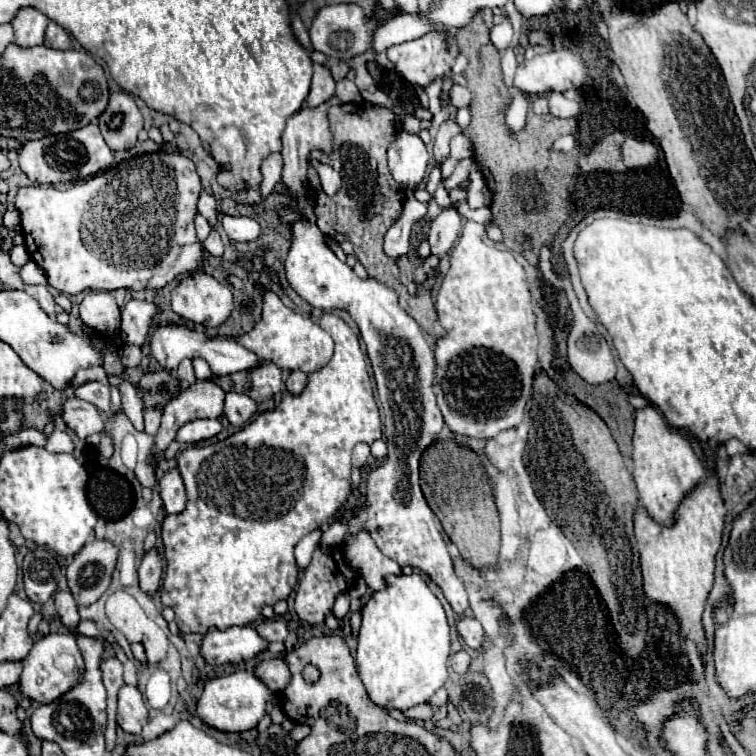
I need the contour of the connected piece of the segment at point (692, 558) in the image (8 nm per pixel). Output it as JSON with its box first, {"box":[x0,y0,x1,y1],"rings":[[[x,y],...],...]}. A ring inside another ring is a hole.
{"box":[635,477,727,655],"rings":[[[717,477],[705,479],[683,503],[675,527],[659,527],[651,523],[651,517],[639,509],[635,513],[635,537],[641,553],[643,589],[651,603],[665,605],[681,625],[681,635],[691,639],[699,655],[707,653],[707,637],[703,629],[703,611],[715,581],[715,555],[723,541],[727,509],[721,501]]]}

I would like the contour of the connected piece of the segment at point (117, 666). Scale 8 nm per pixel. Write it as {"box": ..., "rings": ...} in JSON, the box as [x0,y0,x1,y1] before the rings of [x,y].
{"box":[101,657,123,749],"rings":[[[109,657],[101,661],[103,685],[107,689],[107,749],[115,747],[115,709],[117,709],[117,691],[123,685],[123,663],[117,657]]]}

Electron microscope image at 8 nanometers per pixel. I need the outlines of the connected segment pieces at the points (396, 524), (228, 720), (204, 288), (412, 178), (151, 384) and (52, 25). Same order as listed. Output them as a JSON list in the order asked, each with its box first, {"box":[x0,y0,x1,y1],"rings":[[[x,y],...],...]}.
[{"box":[279,209,467,615],"rings":[[[283,209],[279,211],[279,219],[285,223],[291,223],[291,231],[293,231],[293,245],[289,249],[287,261],[285,261],[285,271],[287,271],[287,281],[291,283],[291,287],[313,307],[319,309],[347,309],[349,315],[355,319],[355,323],[359,325],[361,337],[367,345],[367,355],[371,359],[373,365],[373,373],[375,373],[375,381],[377,381],[377,393],[379,393],[379,401],[383,407],[383,427],[385,427],[385,439],[387,439],[387,457],[385,463],[371,469],[367,475],[367,501],[363,507],[359,507],[353,517],[349,519],[349,533],[355,535],[359,531],[367,531],[371,533],[375,545],[379,547],[379,551],[389,557],[395,559],[401,567],[417,567],[423,573],[427,573],[431,577],[433,583],[437,583],[445,595],[445,599],[449,601],[449,605],[453,607],[453,611],[457,615],[463,615],[467,609],[467,591],[461,585],[461,581],[457,579],[455,571],[453,571],[453,563],[451,563],[451,555],[447,549],[447,541],[445,541],[445,531],[439,523],[439,519],[435,519],[435,513],[427,507],[427,501],[421,493],[421,485],[419,485],[419,459],[423,455],[423,451],[437,439],[437,433],[443,429],[443,415],[435,403],[435,393],[433,393],[433,379],[435,379],[435,357],[431,347],[427,345],[421,327],[417,325],[417,321],[405,313],[399,303],[397,303],[397,295],[393,289],[381,285],[375,279],[359,279],[353,269],[347,263],[341,263],[335,253],[325,245],[325,237],[323,233],[317,229],[317,225],[307,223],[295,209]]]},{"box":[197,671,269,733],"rings":[[[235,671],[225,677],[215,677],[205,685],[203,695],[197,701],[197,717],[223,733],[241,733],[257,727],[257,723],[265,717],[265,707],[269,701],[269,689],[247,671]]]},{"box":[173,273,233,327],"rings":[[[197,273],[173,289],[173,311],[193,323],[217,327],[233,311],[233,295],[229,285]]]},{"box":[387,131,429,189],"rings":[[[399,131],[395,143],[387,151],[387,159],[393,179],[403,189],[415,189],[425,177],[429,153],[419,135],[409,135],[407,131]]]},{"box":[137,369,181,409],"rings":[[[159,369],[159,371],[149,371],[141,375],[137,395],[143,403],[143,407],[153,407],[153,409],[165,409],[165,405],[181,395],[181,381],[175,371],[169,369]]]},{"box":[44,21,71,49],"rings":[[[49,21],[49,27],[45,31],[44,45],[51,49],[71,49],[71,39],[61,25],[57,25],[55,21]]]}]

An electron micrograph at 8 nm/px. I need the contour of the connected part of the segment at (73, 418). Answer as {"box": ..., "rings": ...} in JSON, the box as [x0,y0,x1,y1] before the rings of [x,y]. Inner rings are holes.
{"box":[59,397,103,437],"rings":[[[69,397],[61,403],[59,417],[69,429],[75,431],[77,437],[87,437],[103,431],[103,419],[99,415],[99,409],[93,403],[77,397]]]}

